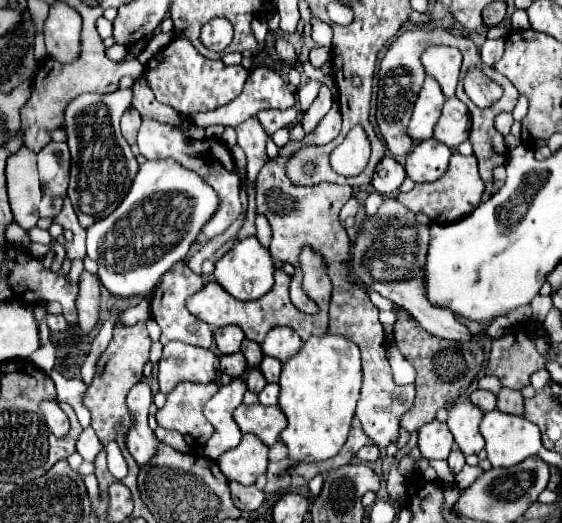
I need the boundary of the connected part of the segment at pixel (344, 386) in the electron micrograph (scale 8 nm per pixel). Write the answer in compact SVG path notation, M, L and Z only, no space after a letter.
M313 336L303 348L283 364L279 378L279 408L287 416L287 428L279 440L287 446L295 462L319 462L333 458L345 444L355 404L361 390L361 354L343 336Z

